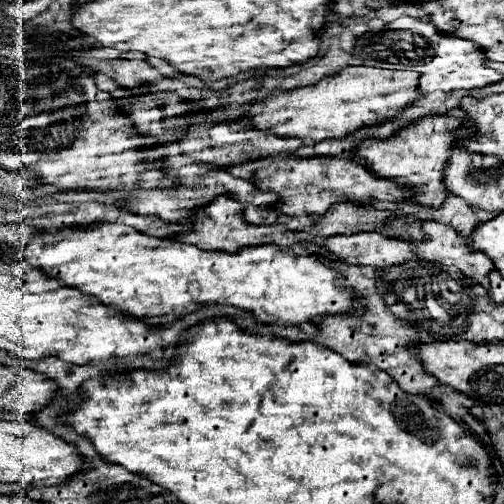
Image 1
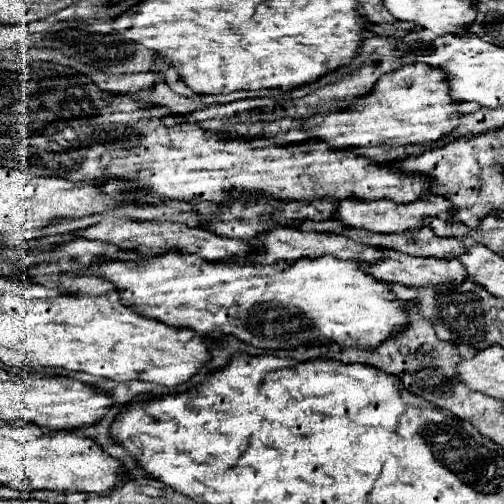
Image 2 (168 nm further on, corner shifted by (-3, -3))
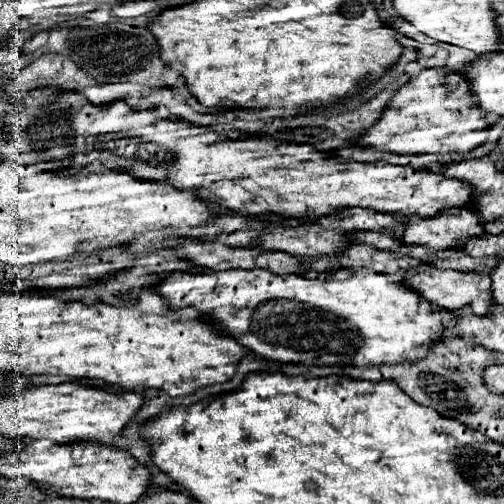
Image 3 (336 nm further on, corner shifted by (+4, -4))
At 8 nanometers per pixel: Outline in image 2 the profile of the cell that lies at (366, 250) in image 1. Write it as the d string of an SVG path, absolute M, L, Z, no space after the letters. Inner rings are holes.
M380 248L380 252L382 260L366 264L366 270L384 282L398 282L406 286L438 286L468 278L464 266L456 258L422 258L384 248Z

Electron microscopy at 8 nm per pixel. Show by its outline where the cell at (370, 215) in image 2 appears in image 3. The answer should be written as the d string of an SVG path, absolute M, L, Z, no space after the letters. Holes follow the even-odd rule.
M449 209L429 219L409 217L405 227L407 245L425 245L431 251L463 249L471 237L485 235L481 217L471 209Z

